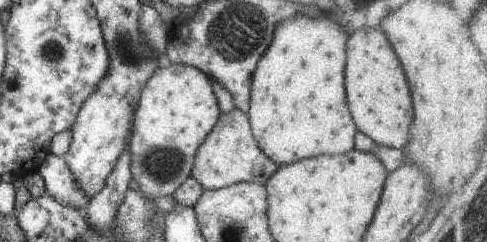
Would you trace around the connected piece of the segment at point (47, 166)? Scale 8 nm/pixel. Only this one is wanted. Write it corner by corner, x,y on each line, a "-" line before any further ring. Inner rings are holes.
49,152
46,154
46,159
39,165
38,171
46,184
46,193
53,196
57,202
87,210
91,198
84,196
77,188
77,182
63,156

